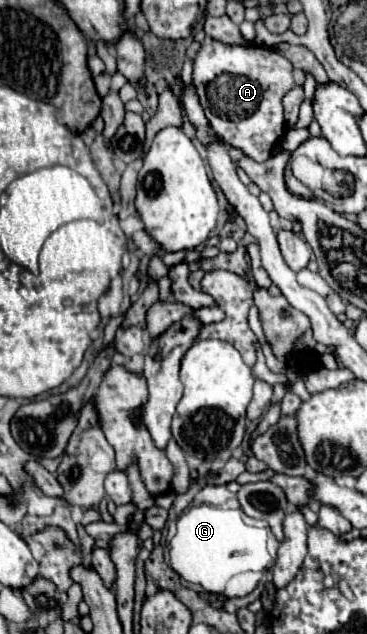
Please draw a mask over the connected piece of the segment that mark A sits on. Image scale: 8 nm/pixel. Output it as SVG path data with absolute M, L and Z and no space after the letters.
M205 40L193 62L193 84L211 128L223 142L245 152L251 160L265 162L287 130L281 100L295 88L293 64L269 48L229 46L219 40Z

